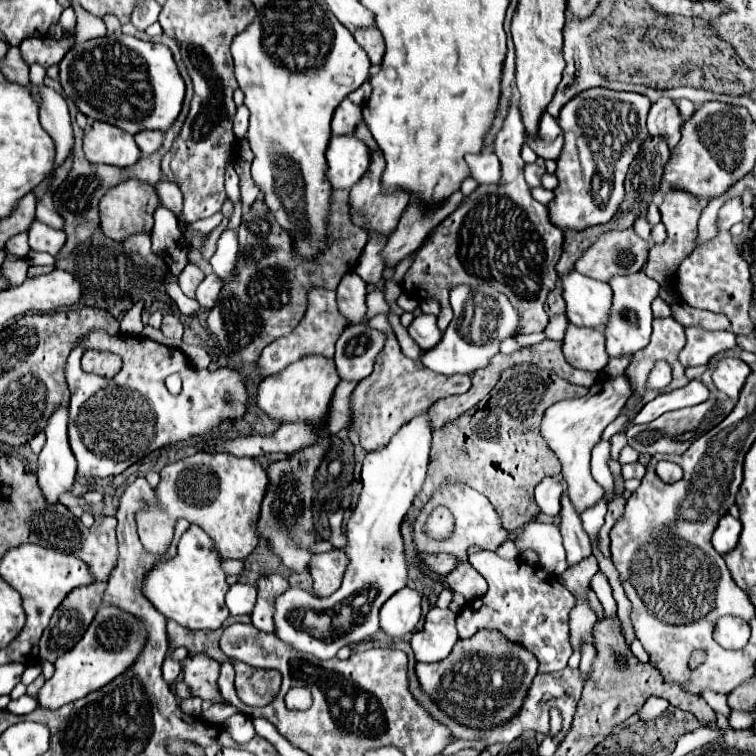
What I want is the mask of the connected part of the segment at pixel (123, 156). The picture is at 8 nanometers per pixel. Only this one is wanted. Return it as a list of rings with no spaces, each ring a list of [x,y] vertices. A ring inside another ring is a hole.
[[[95,122],[91,130],[85,132],[83,150],[89,162],[111,164],[119,168],[133,166],[141,158],[135,138],[105,122]]]

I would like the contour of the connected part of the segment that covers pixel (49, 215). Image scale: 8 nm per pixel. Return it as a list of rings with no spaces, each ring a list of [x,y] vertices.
[[[51,176],[33,190],[33,192],[37,192],[37,194],[41,194],[41,198],[39,198],[39,202],[37,202],[37,220],[53,226],[55,230],[61,230],[61,228],[63,228],[63,218],[57,214],[57,210],[55,210],[55,206],[53,206],[53,200],[51,200],[51,194],[45,192],[45,190],[49,190],[47,184],[51,184]]]

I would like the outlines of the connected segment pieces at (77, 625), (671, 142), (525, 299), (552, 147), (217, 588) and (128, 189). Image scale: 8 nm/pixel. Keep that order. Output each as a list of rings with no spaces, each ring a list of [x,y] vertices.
[[[93,582],[89,586],[81,586],[81,588],[75,588],[63,602],[61,606],[55,610],[51,622],[49,622],[49,628],[43,632],[41,636],[41,642],[39,642],[39,658],[45,662],[55,662],[59,656],[63,656],[65,652],[69,652],[85,634],[85,630],[89,628],[97,608],[101,606],[101,598],[103,598],[103,592],[105,592],[105,582]]]
[[[661,98],[651,106],[647,118],[649,134],[665,138],[669,150],[673,150],[681,140],[681,126],[683,126],[683,118],[673,100]]]
[[[513,98],[503,130],[495,138],[495,154],[499,156],[503,168],[501,180],[497,184],[479,186],[471,196],[467,196],[463,204],[431,232],[405,274],[405,294],[417,300],[433,296],[441,302],[443,310],[437,318],[441,330],[447,330],[453,320],[449,290],[457,284],[477,286],[485,280],[499,280],[499,290],[509,296],[511,304],[521,314],[523,334],[543,332],[549,322],[543,306],[547,294],[557,282],[555,266],[563,252],[563,230],[551,224],[547,206],[531,196],[531,188],[523,178],[523,136],[525,128],[517,108],[517,98]]]
[[[543,114],[539,124],[539,134],[535,140],[527,140],[527,144],[535,150],[537,156],[545,160],[557,160],[563,150],[563,130],[551,114]]]
[[[191,526],[179,542],[179,552],[173,560],[159,562],[143,582],[143,594],[167,618],[189,630],[215,630],[227,620],[225,594],[229,590],[227,574],[221,566],[221,556],[215,552],[213,540],[199,528]]]
[[[127,180],[119,186],[111,188],[103,200],[99,202],[99,216],[101,216],[101,230],[105,236],[123,242],[129,236],[151,232],[153,228],[153,212],[159,206],[159,196],[155,192],[155,186],[141,182],[141,180]]]

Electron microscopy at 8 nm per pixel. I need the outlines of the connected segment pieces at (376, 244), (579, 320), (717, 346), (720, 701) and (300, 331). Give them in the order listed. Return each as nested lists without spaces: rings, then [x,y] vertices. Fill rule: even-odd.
[[[371,236],[367,246],[363,248],[363,254],[359,258],[359,264],[355,272],[367,282],[367,284],[377,284],[381,280],[383,272],[383,260],[381,260],[381,248],[387,238],[383,236]]]
[[[575,270],[563,276],[561,282],[569,322],[585,328],[605,328],[611,312],[611,286]]]
[[[689,326],[685,330],[687,344],[679,354],[679,360],[685,368],[689,366],[701,366],[709,364],[709,360],[725,350],[731,350],[737,346],[737,336],[731,330],[725,332],[707,332],[703,328]]]
[[[705,691],[703,694],[701,694],[701,696],[706,700],[706,702],[714,711],[723,714],[727,719],[729,719],[731,709],[729,706],[727,706],[727,694]]]
[[[313,288],[309,292],[309,308],[305,318],[299,322],[299,326],[289,334],[289,336],[281,336],[277,340],[273,340],[259,358],[259,372],[263,376],[281,372],[283,368],[287,368],[289,364],[293,364],[295,360],[307,356],[307,354],[323,354],[327,358],[333,358],[335,352],[335,342],[341,336],[341,332],[347,328],[347,318],[341,316],[337,302],[335,302],[335,292],[323,290],[323,288]]]

